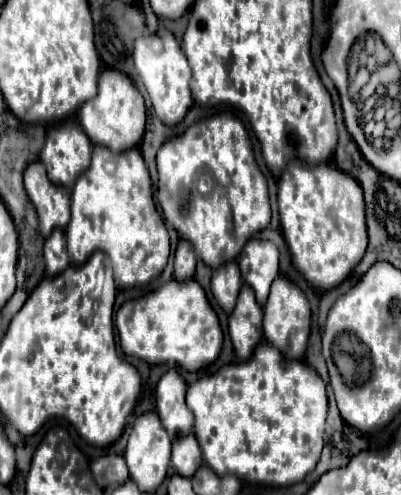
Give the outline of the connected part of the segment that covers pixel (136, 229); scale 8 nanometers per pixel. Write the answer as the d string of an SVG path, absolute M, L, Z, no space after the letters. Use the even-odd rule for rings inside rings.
M104 146L94 148L90 168L78 178L72 190L72 218L66 228L66 246L74 264L86 262L88 256L96 250L104 250L112 258L114 280L120 288L144 286L162 274L170 254L170 240L164 220L156 212L150 174L138 148L126 150L124 154L112 154L110 150L104 150Z

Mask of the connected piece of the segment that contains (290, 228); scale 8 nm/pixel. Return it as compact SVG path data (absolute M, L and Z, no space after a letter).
M290 162L278 182L278 208L282 234L290 248L292 264L296 266L296 270L306 278L306 282L312 288L332 290L340 286L350 276L354 266L362 260L368 244L364 220L364 196L360 184L342 170L338 170L334 164L322 162L316 166L306 166L302 162Z

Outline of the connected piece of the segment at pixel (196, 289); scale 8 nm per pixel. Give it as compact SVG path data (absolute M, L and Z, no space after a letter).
M170 280L142 300L122 304L116 312L116 330L120 348L126 356L136 356L148 364L172 362L172 366L180 366L188 372L198 372L210 366L222 350L222 328L218 316L196 280Z

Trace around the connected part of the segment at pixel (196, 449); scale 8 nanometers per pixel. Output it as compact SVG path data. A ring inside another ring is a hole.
M184 436L176 438L172 444L172 468L176 474L184 474L184 478L192 478L192 474L202 466L202 452L196 438Z

